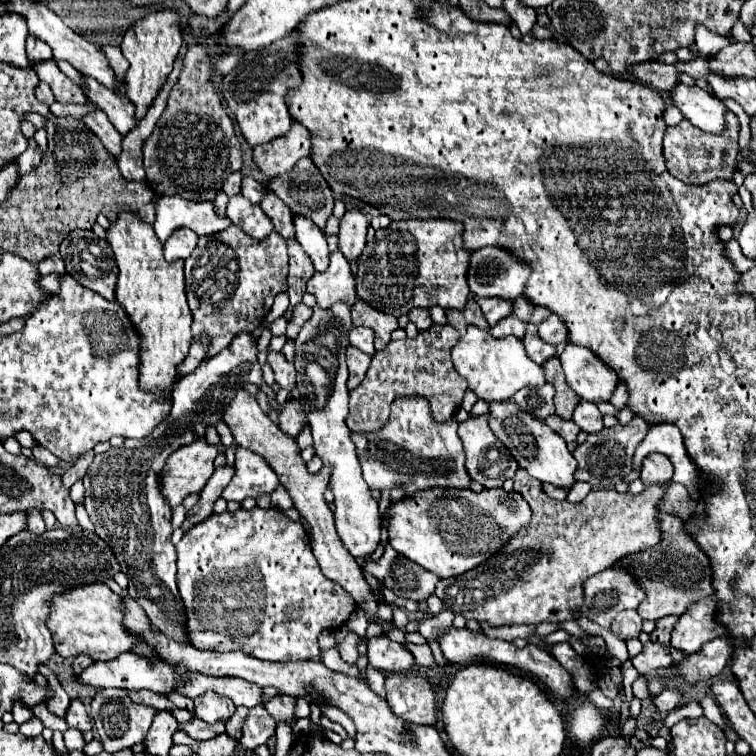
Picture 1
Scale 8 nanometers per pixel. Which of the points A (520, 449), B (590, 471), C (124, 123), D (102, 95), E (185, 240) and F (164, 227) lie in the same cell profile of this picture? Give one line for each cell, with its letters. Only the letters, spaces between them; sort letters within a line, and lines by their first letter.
A
B
C D
E
F

